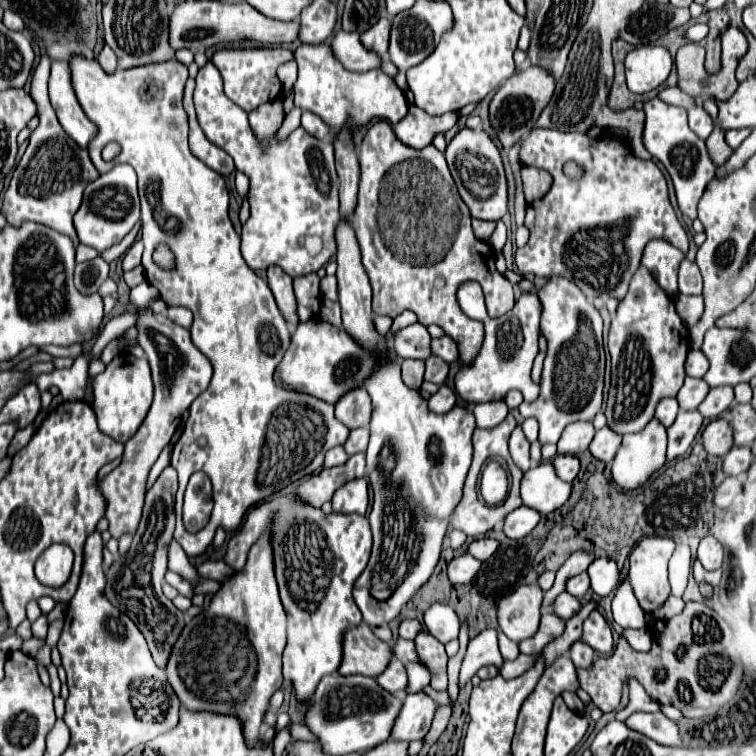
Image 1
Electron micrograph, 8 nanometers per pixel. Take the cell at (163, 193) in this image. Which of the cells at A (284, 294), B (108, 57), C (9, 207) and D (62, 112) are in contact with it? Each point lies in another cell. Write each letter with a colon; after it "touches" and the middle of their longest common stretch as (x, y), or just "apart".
A: touches (276, 303)
B: touches (103, 68)
C: touches (92, 161)
D: touches (80, 105)

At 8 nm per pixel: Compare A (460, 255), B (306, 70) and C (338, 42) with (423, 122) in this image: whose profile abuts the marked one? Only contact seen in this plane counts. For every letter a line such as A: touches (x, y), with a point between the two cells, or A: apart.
A: touches (405, 144)
B: touches (404, 117)
C: apart

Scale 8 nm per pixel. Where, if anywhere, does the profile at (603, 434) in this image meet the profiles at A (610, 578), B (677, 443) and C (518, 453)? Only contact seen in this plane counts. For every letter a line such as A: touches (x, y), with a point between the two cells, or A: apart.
A: apart
B: apart
C: apart

